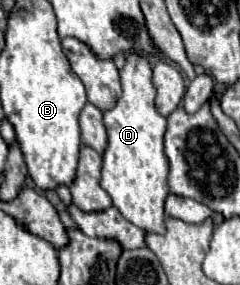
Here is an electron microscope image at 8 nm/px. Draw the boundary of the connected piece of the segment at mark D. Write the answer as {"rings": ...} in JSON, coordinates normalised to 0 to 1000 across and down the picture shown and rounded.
{"rings":[[[533,186],[525,228],[500,249],[508,284],[508,340],[492,347],[483,375],[433,396],[433,439],[450,460],[450,516],[433,530],[433,579],[425,579],[425,663],[467,691],[475,726],[567,796],[600,804],[608,818],[683,818],[683,705],[700,691],[700,558],[683,544],[683,460],[692,460],[692,411],[675,411],[642,375],[650,312],[633,298],[633,228],[608,200]]]}

